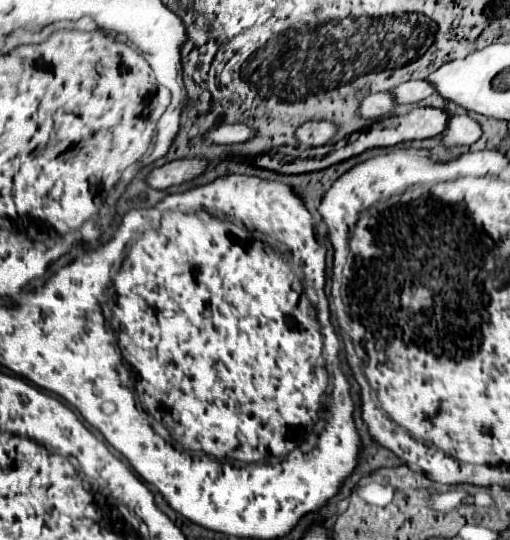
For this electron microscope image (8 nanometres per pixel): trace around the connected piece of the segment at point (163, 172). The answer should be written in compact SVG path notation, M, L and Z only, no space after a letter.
M184 158L184 160L174 160L168 162L164 166L154 168L148 176L146 176L146 184L150 188L170 188L174 184L182 184L186 180L196 178L198 174L202 174L208 168L206 160L198 160L198 158Z

